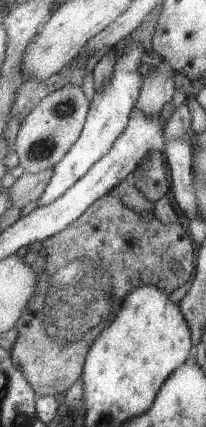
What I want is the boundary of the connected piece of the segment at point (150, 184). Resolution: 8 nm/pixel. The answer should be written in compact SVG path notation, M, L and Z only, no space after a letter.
M149 151L129 180L148 201L156 203L163 198L168 191L168 171L162 159L162 152Z

